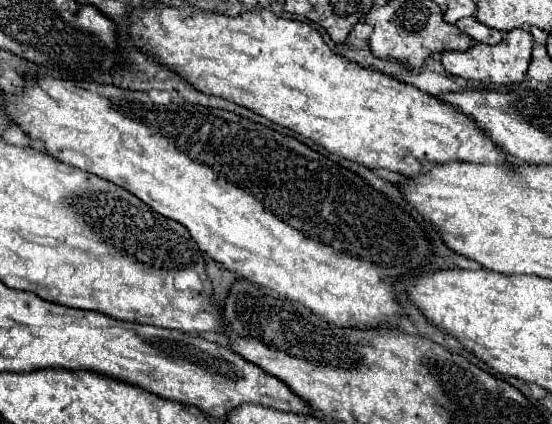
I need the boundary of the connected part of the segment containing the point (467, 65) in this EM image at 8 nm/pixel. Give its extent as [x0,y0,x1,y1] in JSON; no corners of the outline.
[442,28,534,86]

